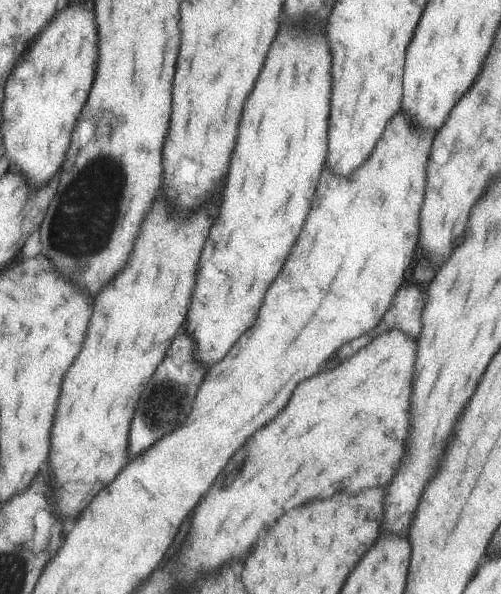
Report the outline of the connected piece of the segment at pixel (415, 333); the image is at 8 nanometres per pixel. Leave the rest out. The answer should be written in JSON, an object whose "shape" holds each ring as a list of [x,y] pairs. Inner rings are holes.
{"shape":[[[405,284],[397,290],[397,294],[393,298],[393,305],[386,310],[385,316],[382,317],[378,326],[374,326],[362,338],[356,338],[354,342],[350,342],[350,344],[342,346],[342,350],[338,350],[340,360],[348,360],[360,348],[365,348],[374,338],[388,330],[402,330],[404,334],[410,334],[414,339],[418,338],[420,330],[422,330],[422,320],[420,320],[422,308],[424,308],[422,292],[412,284]]]}

